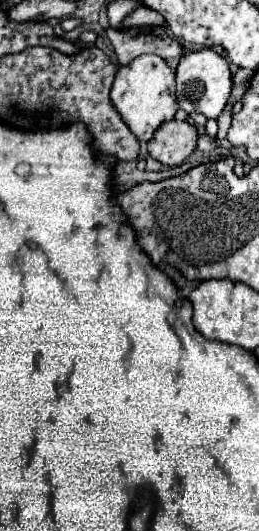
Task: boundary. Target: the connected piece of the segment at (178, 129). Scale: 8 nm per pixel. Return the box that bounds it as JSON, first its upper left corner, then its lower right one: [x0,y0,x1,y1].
[148,121,198,165]

